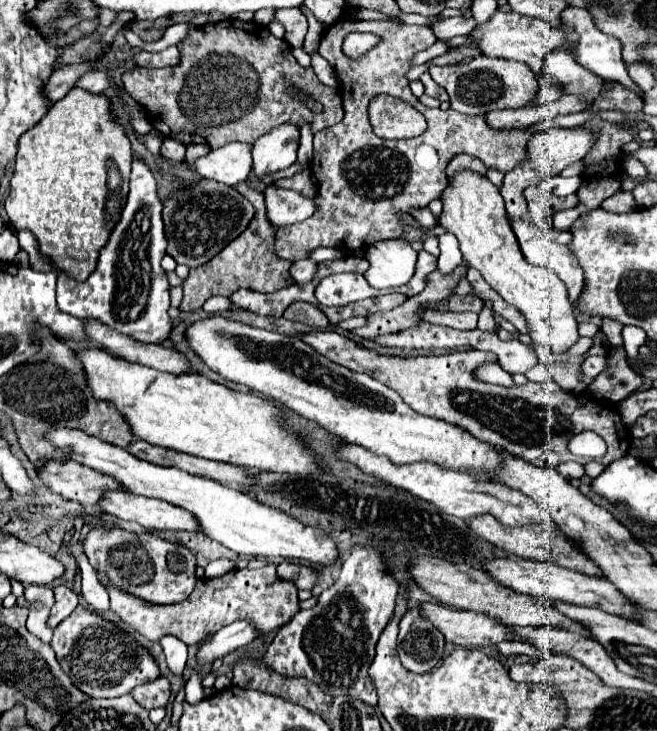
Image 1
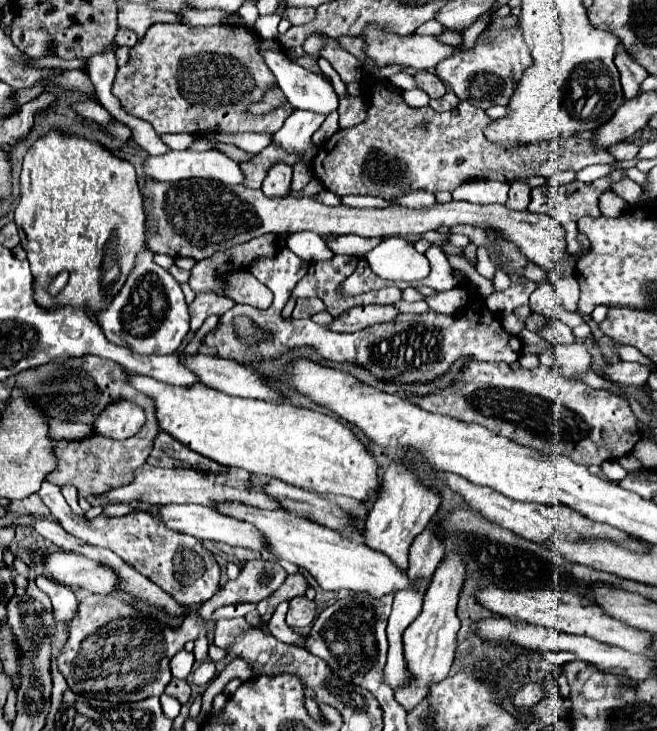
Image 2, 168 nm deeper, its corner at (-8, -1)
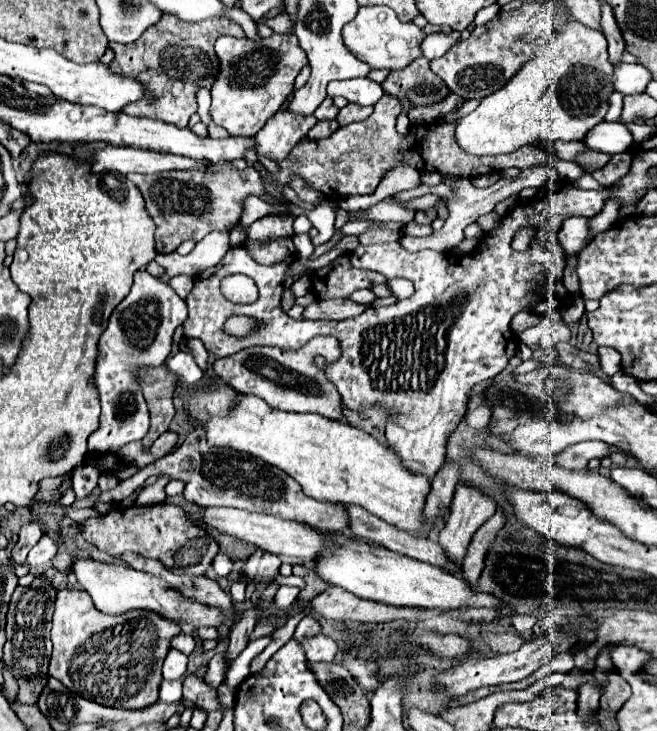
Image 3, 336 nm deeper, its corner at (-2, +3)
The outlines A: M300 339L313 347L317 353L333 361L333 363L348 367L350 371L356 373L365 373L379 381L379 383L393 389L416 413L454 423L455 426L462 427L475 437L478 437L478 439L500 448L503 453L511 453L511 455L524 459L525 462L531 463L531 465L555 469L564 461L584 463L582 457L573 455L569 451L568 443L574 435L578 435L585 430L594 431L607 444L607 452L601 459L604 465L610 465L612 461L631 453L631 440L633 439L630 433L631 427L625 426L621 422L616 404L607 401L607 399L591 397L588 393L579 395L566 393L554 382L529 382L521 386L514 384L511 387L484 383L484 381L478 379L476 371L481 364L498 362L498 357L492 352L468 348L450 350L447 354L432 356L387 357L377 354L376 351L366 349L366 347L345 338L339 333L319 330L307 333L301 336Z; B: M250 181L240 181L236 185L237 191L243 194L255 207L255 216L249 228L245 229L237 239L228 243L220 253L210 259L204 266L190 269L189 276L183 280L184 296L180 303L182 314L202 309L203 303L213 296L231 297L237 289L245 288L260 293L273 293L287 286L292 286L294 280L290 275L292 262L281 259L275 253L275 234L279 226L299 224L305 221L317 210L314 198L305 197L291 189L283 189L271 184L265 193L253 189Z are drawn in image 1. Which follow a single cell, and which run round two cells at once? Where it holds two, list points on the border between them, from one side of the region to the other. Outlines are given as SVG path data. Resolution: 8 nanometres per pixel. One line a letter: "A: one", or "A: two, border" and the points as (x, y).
A: one
B: two, border (264, 194), (263, 202), (266, 217), (276, 228)

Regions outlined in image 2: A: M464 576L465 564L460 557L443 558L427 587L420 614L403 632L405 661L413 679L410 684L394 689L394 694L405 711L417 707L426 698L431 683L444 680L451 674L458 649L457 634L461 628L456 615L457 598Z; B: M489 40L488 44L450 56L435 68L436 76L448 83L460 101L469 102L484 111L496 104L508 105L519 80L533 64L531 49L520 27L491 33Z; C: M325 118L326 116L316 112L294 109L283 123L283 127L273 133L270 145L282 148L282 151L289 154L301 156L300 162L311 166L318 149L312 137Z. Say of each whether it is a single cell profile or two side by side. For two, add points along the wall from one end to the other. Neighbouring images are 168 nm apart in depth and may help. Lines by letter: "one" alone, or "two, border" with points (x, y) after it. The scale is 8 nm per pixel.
A: one
B: one
C: one

